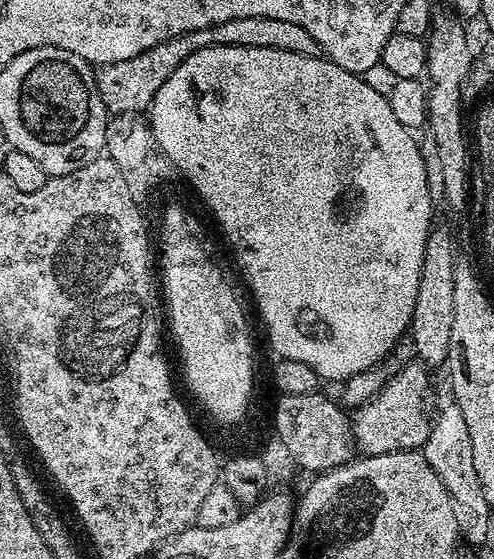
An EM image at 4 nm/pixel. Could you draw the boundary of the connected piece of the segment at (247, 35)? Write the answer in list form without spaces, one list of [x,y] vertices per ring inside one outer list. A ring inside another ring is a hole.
[[[247,16],[234,18],[230,22],[211,24],[186,34],[178,34],[150,50],[138,54],[134,58],[126,58],[126,62],[114,62],[95,69],[96,88],[105,108],[112,114],[140,114],[151,109],[152,100],[162,90],[166,78],[182,66],[182,62],[190,54],[198,50],[206,50],[210,46],[250,46],[266,50],[290,50],[290,54],[321,55],[318,42],[310,38],[310,33],[295,22],[286,22],[282,18],[262,18]],[[144,108],[144,109],[143,109]]]

